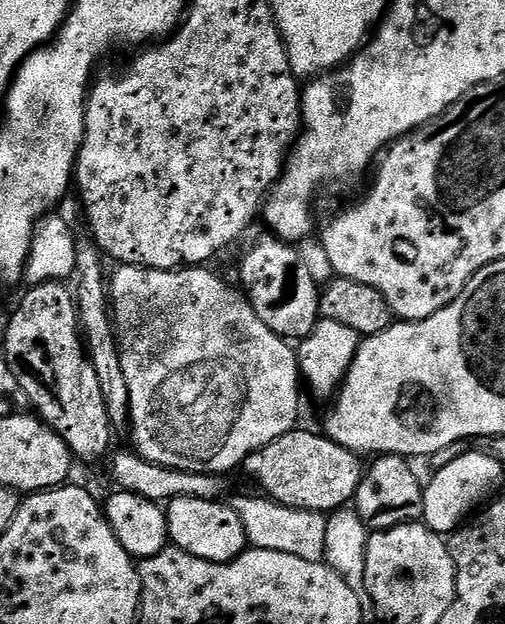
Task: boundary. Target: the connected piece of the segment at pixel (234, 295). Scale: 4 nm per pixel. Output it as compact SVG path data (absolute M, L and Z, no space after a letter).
M122 264L122 265L119 265L119 267L117 267L117 268L116 268L116 269L115 269L115 270L116 270L116 271L117 271L117 272L116 272L116 273L114 273L114 274L113 274L113 276L112 276L112 273L111 273L111 276L110 276L110 313L111 313L111 318L112 318L112 320L113 320L113 321L114 321L114 327L115 327L115 331L116 331L116 332L117 332L117 333L118 333L118 341L119 341L119 350L120 350L120 361L121 361L121 362L122 362L122 374L126 374L126 386L130 386L130 408L131 408L131 410L132 410L132 414L131 414L131 417L130 417L130 429L131 429L131 428L132 428L132 438L133 438L133 440L134 440L134 441L135 441L135 442L136 442L136 444L137 444L137 446L136 446L136 445L135 445L135 447L136 447L136 448L137 448L137 449L138 449L138 452L139 452L139 455L141 455L141 456L143 456L143 457L144 457L144 459L145 459L145 460L149 460L149 462L150 462L150 463L152 463L152 464L161 464L161 465L162 465L162 466L166 466L166 467L167 467L167 468L177 468L177 469L178 469L178 470L182 470L182 471L183 471L183 472L207 472L207 473L209 473L209 474L225 474L225 473L224 473L224 472L228 472L228 471L230 471L230 470L231 470L231 468L237 468L237 469L239 469L239 468L240 468L240 467L241 467L241 465L243 465L243 462L244 462L244 459L245 459L245 458L246 458L246 457L247 457L247 456L248 456L248 455L249 455L249 454L251 454L251 453L252 453L252 452L257 452L257 451L258 451L258 450L262 450L262 449L263 449L263 448L265 448L265 447L266 447L266 446L270 446L270 442L274 442L274 441L275 441L275 440L277 440L277 439L278 439L278 438L282 438L282 437L283 437L283 436L285 436L285 435L286 435L286 434L287 434L287 433L288 433L288 432L290 432L290 431L293 431L293 429L295 429L295 428L296 428L296 427L297 427L297 424L296 424L296 419L298 419L298 418L299 418L299 416L300 416L300 384L301 384L301 388L302 388L302 377L301 377L301 375L300 375L300 361L299 361L299 359L298 359L298 352L297 352L297 349L296 349L296 348L295 348L295 347L293 347L293 345L292 345L292 344L291 344L291 343L289 343L289 341L287 341L287 340L285 340L285 339L284 339L284 337L282 337L282 336L279 336L279 335L278 335L278 334L274 334L274 330L270 330L270 326L266 326L266 322L262 322L262 318L258 318L258 314L257 314L257 313L256 313L256 311L255 311L255 310L254 310L254 306L253 306L253 305L252 305L252 304L251 304L251 303L250 303L250 302L249 302L249 301L248 301L248 297L247 297L247 295L245 295L245 293L244 293L244 292L243 292L243 291L241 291L241 289L240 289L240 288L239 288L239 287L236 287L236 288L237 288L237 289L236 289L236 288L231 288L231 286L230 286L230 285L228 285L228 284L227 284L227 282L226 282L226 281L224 281L224 280L223 280L223 278L222 278L222 277L220 277L220 276L219 276L219 274L218 274L218 273L216 273L216 272L211 272L211 270L210 270L210 269L211 269L211 267L208 267L208 266L185 266L185 267L183 267L183 268L181 268L181 269L179 269L179 270L173 270L173 271L170 271L170 272L167 272L167 271L166 271L166 270L158 270L158 269L157 269L157 268L143 268L143 267L142 267L142 266L134 266L134 265L133 265L133 264Z

